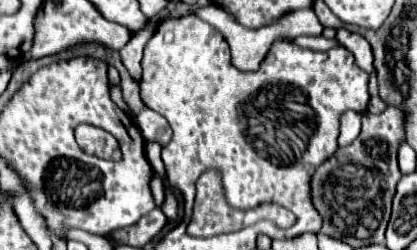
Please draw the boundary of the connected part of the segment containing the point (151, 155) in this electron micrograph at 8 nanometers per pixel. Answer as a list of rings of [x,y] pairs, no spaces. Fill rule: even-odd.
[[[146,142],[146,146],[144,146],[144,152],[146,152],[146,158],[148,158],[148,162],[152,164],[152,168],[164,178],[164,164],[162,164],[162,160],[160,160],[160,144],[158,142]]]

